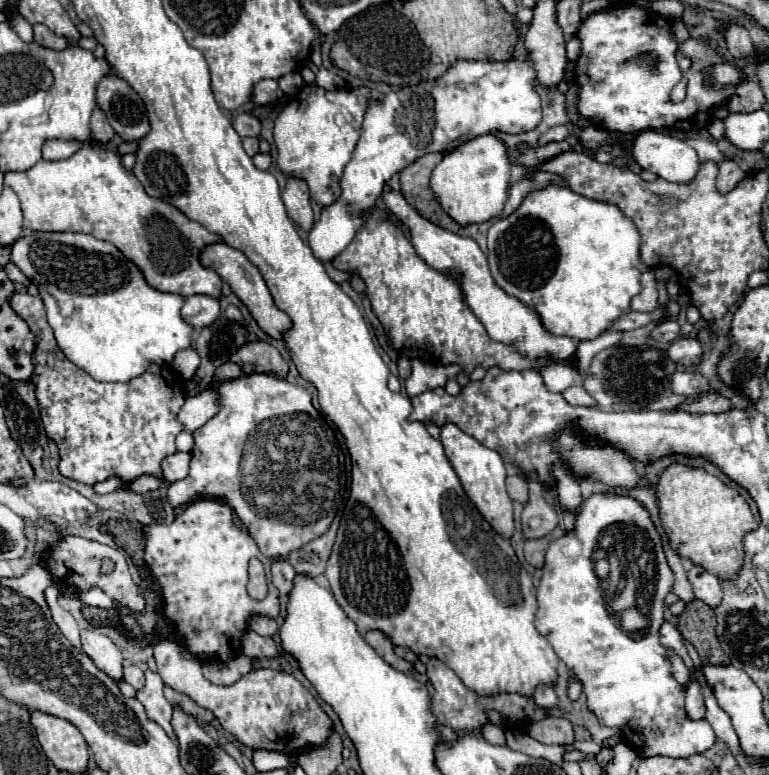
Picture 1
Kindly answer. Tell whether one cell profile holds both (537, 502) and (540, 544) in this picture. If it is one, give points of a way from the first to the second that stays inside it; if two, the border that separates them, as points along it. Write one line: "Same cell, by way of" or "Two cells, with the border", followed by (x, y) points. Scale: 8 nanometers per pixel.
Two cells, with the border (527, 540), (545, 537), (546, 535), (548, 535), (548, 533), (551, 533), (557, 526), (560, 525)

